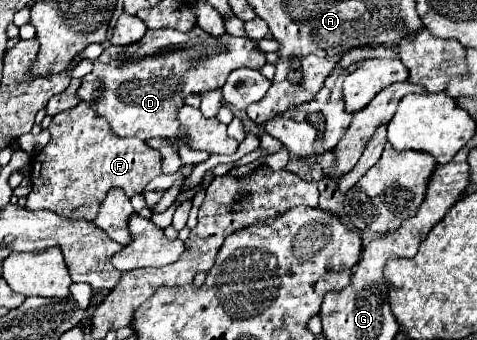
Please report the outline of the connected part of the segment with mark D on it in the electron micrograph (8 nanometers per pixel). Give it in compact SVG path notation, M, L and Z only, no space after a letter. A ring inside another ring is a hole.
M193 26L189 32L179 32L179 30L147 30L147 34L129 46L109 46L103 50L103 54L95 60L93 72L89 72L79 88L79 98L91 108L103 116L109 124L111 130L121 136L121 138L163 138L167 140L175 150L179 150L181 144L187 142L187 134L183 134L177 112L183 106L183 98L187 94L203 94L209 90L217 90L223 86L227 80L227 74L237 68L255 68L259 70L265 66L265 52L257 48L257 44L249 38L235 38L231 34L225 34L221 38L207 36L199 26Z

